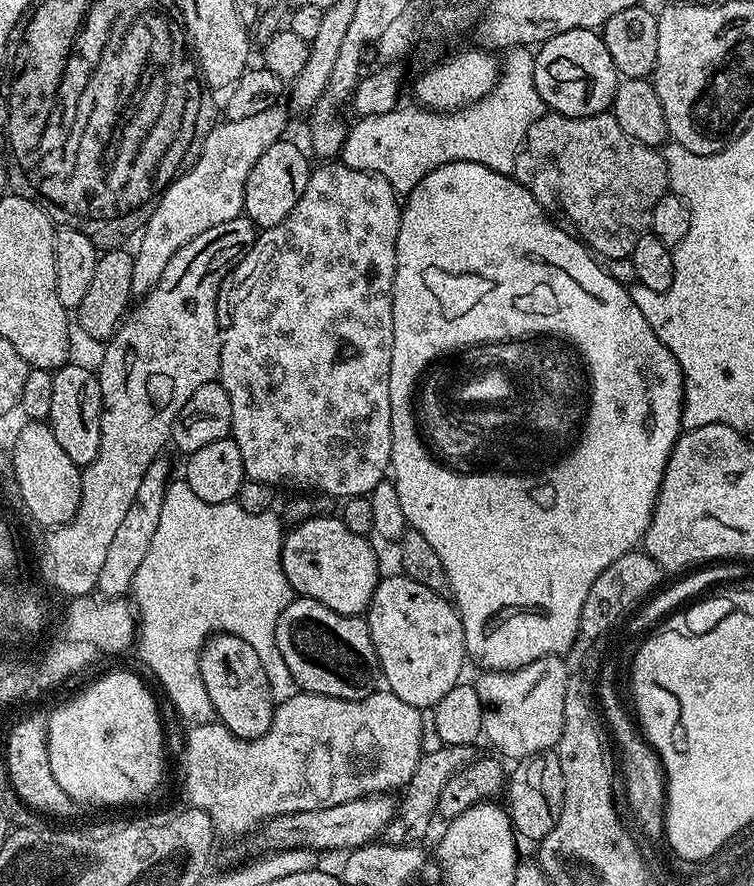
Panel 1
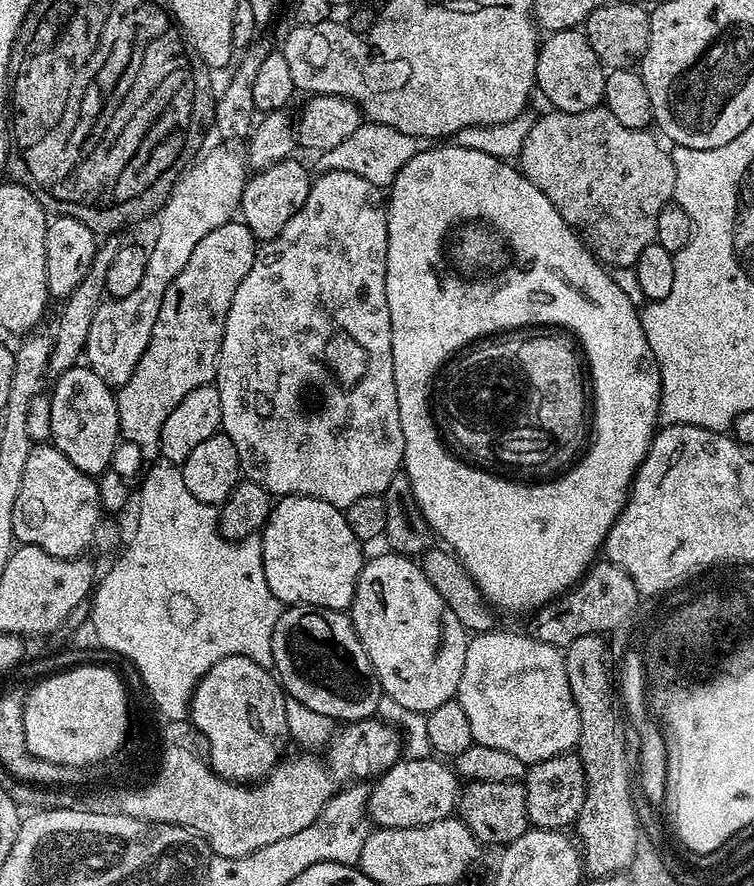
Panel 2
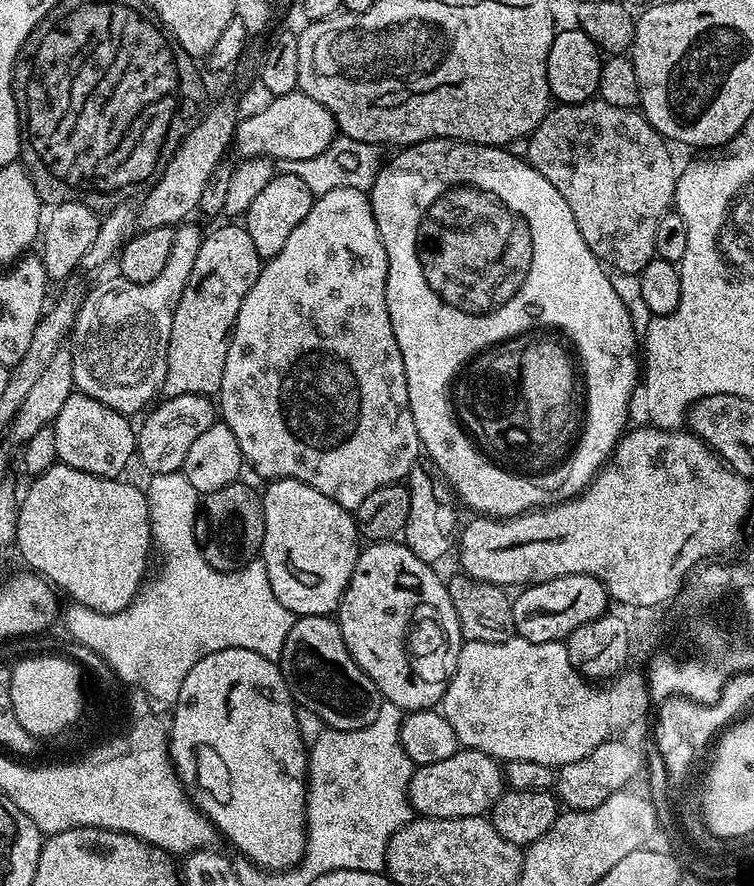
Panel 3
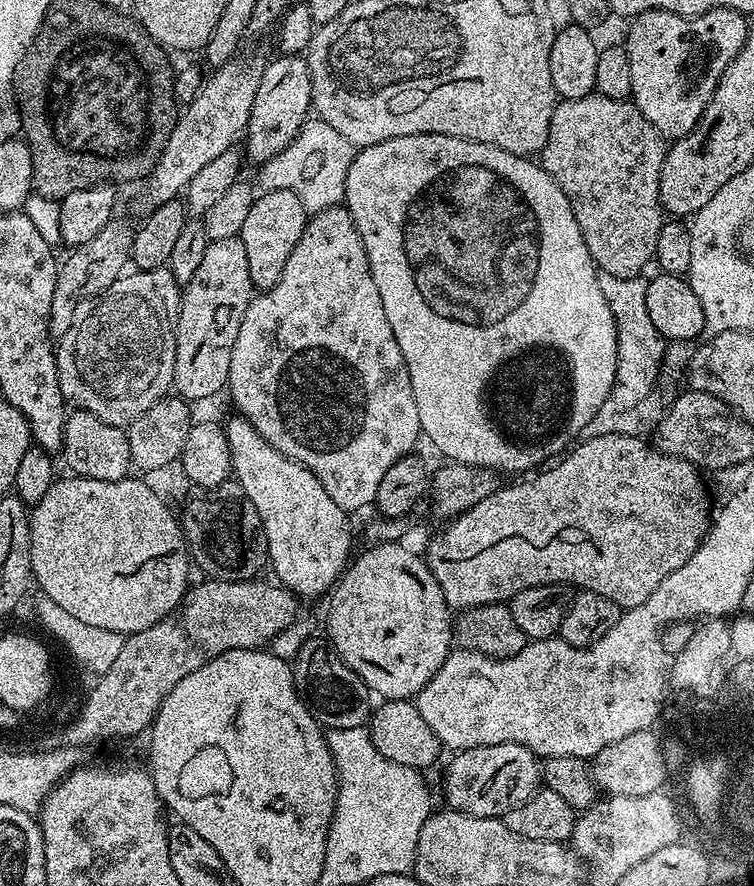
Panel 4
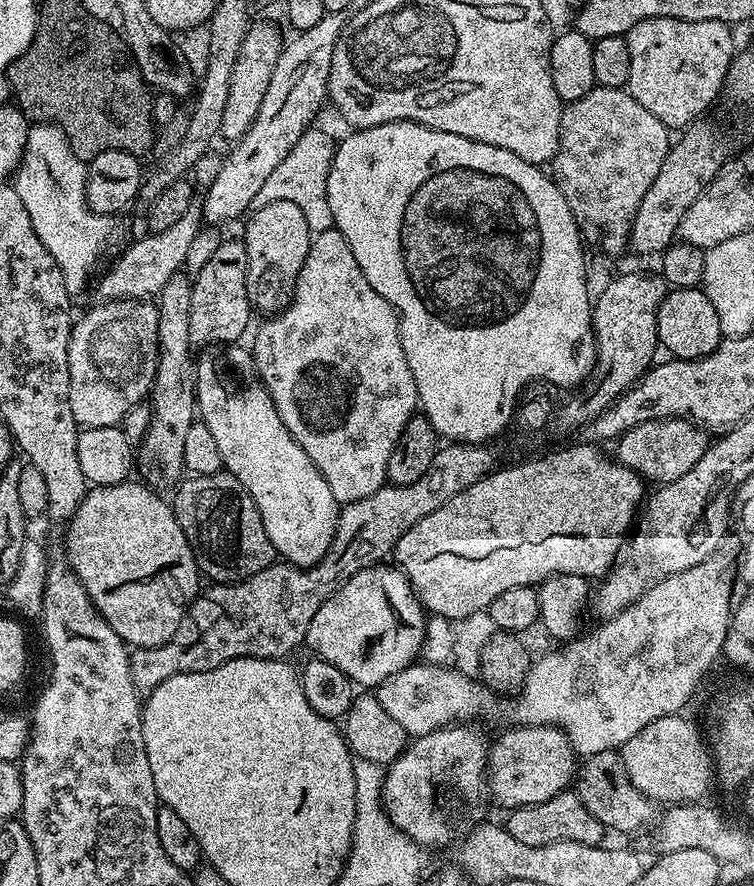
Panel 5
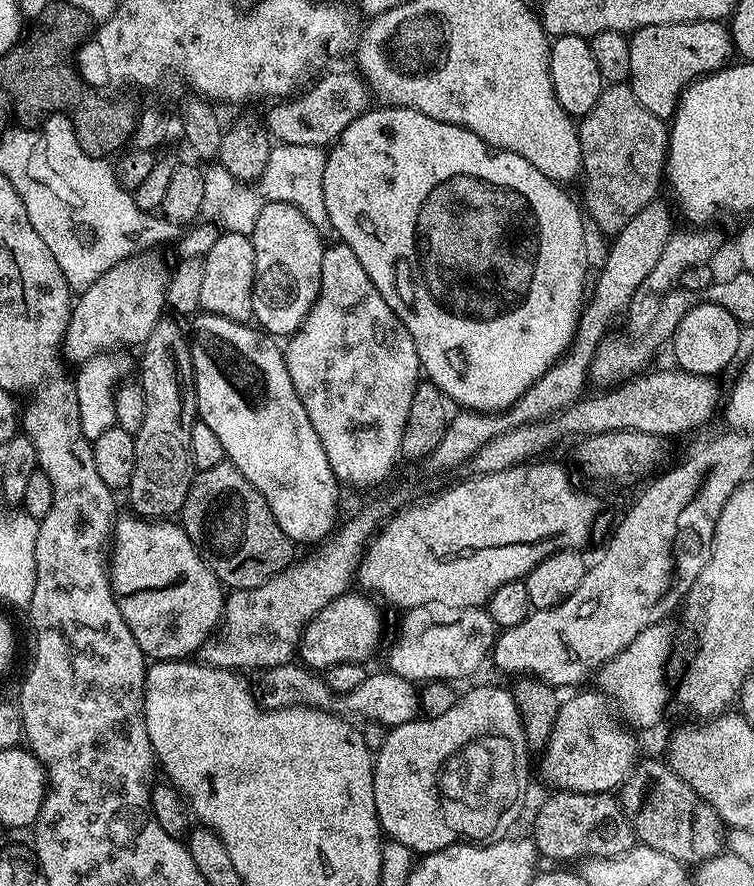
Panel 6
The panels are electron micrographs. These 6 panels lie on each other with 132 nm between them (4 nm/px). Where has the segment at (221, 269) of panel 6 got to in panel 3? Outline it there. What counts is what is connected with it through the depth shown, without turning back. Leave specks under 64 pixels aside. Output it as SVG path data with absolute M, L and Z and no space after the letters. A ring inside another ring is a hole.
M224 223L228 224L201 239L194 270L190 270L186 290L182 290L182 298L174 310L162 389L165 397L182 394L211 397L220 391L229 335L236 325L242 298L254 286L262 267L262 257L243 223Z

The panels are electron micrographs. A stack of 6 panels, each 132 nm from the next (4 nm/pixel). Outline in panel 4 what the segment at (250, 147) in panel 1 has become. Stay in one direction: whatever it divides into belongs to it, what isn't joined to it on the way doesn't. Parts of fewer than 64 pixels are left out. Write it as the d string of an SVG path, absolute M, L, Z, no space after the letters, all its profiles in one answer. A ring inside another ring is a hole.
M165 266L129 271L119 276L104 292L89 295L81 301L74 310L70 330L59 337L55 345L58 386L73 409L94 414L115 428L124 428L150 410L154 402L169 395L174 378L176 319L180 313L181 291L182 285Z

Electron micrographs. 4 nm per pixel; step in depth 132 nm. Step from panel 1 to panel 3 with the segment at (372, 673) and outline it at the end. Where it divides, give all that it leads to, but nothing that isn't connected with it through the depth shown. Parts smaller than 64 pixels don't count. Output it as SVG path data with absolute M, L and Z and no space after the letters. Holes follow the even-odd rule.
M332 616L295 617L278 663L293 701L301 708L314 710L327 727L358 730L374 722L382 703L380 691L346 650L342 630Z

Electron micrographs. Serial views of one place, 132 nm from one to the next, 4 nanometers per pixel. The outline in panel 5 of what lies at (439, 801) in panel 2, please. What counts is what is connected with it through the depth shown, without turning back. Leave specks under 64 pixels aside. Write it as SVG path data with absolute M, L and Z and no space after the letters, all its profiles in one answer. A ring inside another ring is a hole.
M530 724L527 726L512 726L509 732L504 732L496 741L491 741L488 749L488 766L486 769L486 788L498 803L506 810L530 806L538 802L546 802L546 798L554 798L565 791L573 783L578 772L578 756L573 752L572 744L562 729L547 724Z

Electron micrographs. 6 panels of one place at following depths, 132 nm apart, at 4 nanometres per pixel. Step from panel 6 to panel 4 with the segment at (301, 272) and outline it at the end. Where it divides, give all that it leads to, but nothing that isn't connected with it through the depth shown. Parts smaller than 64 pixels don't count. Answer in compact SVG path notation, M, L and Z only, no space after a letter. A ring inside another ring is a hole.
M290 190L261 191L253 199L250 214L246 214L246 222L242 226L239 238L242 246L246 246L246 262L250 266L250 282L253 289L265 292L270 290L282 278L282 270L286 270L286 258L298 246L298 238L302 238L302 230L310 219L310 213L298 202L298 194Z

